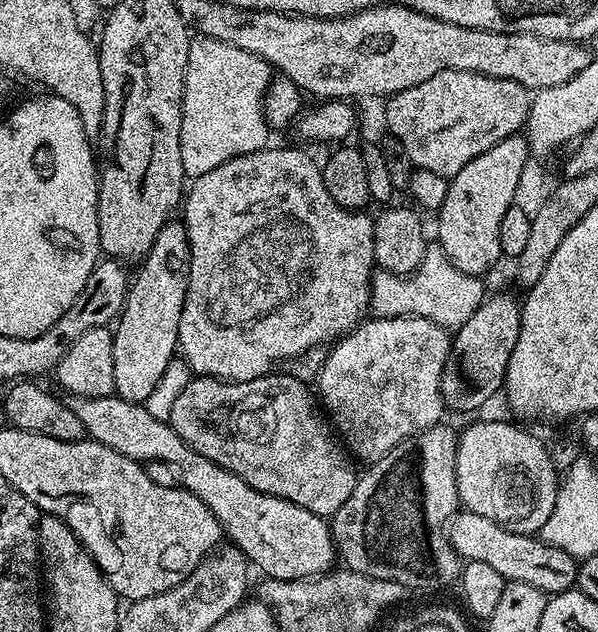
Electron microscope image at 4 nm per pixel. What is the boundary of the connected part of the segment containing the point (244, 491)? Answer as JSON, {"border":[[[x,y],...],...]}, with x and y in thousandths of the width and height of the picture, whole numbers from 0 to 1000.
{"border":[[[124,622],[107,630],[109,641],[119,650],[125,650],[132,669],[139,669],[144,687],[154,696],[164,698],[169,704],[186,707],[199,720],[231,733],[242,729],[271,729],[279,741],[293,748],[294,766],[314,780],[323,780],[348,805],[360,815],[360,821],[370,829],[375,848],[391,864],[403,869],[405,878],[416,891],[431,894],[445,915],[460,918],[490,918],[507,911],[523,910],[527,905],[542,907],[559,899],[560,870],[557,866],[557,845],[554,831],[545,820],[535,818],[532,812],[513,809],[493,796],[487,796],[472,786],[462,786],[452,780],[441,780],[431,774],[420,772],[408,758],[366,739],[353,726],[333,720],[289,680],[281,665],[268,666],[253,657],[241,639],[227,641],[209,628],[191,625],[186,628],[134,628]]]}

